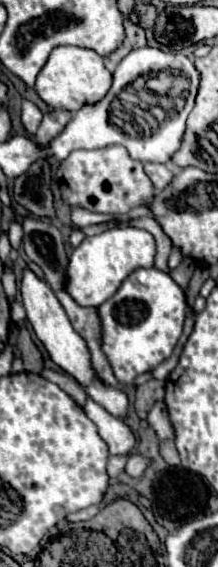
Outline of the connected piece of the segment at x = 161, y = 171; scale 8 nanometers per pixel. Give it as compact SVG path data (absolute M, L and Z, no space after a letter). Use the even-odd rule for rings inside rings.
M147 162L143 164L145 168L145 174L149 176L149 180L153 182L153 186L159 190L159 188L165 188L169 182L171 182L171 176L175 174L173 168L165 166L165 164L153 164L153 162Z

